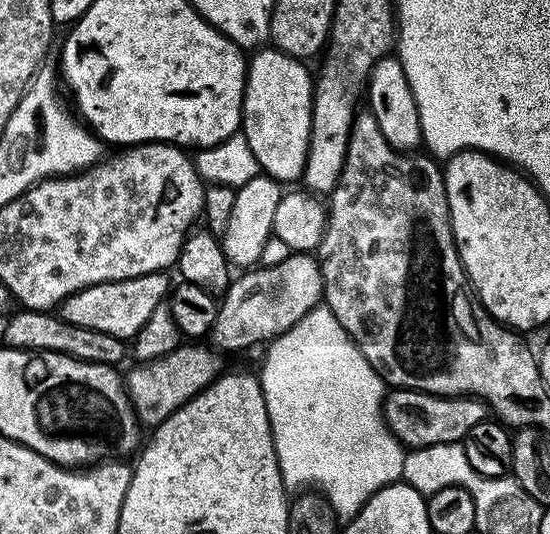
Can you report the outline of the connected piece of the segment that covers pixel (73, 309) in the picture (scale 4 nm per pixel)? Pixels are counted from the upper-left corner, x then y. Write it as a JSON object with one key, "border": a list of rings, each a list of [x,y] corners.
{"border":[[[154,271],[153,273],[145,273],[141,277],[109,281],[108,283],[98,283],[92,287],[86,287],[77,293],[73,293],[62,303],[61,317],[65,321],[69,321],[73,325],[81,325],[85,329],[101,329],[101,333],[113,333],[113,337],[118,339],[134,340],[136,333],[145,325],[145,321],[149,321],[153,309],[157,309],[157,305],[161,305],[168,298],[173,287],[173,282],[171,283],[169,276],[170,274],[167,271]]]}

